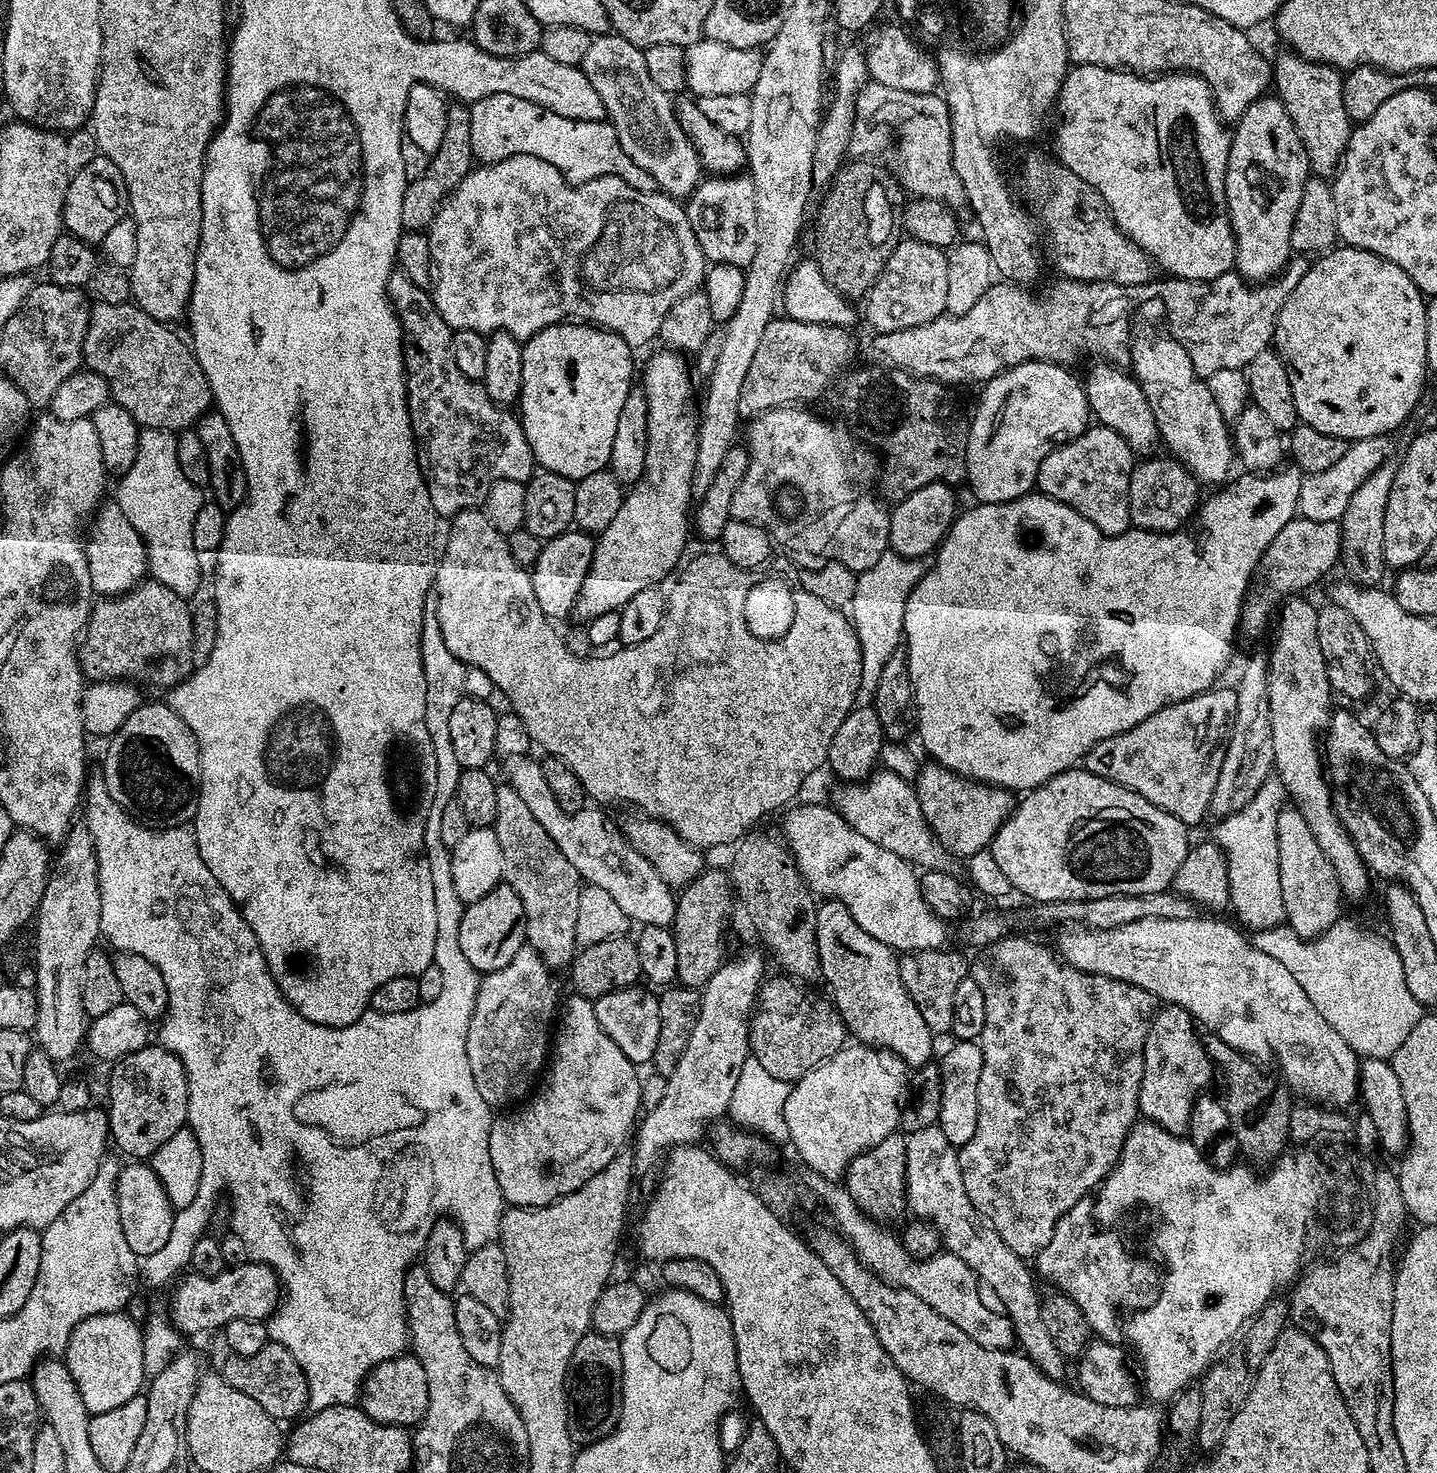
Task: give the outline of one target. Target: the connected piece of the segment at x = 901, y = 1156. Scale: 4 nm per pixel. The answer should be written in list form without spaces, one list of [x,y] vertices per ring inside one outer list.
[[[893,1134],[882,1138],[878,1146],[858,1154],[846,1166],[848,1172],[842,1179],[843,1187],[848,1189],[850,1198],[871,1220],[885,1226],[896,1226],[908,1212],[906,1198],[906,1139]]]

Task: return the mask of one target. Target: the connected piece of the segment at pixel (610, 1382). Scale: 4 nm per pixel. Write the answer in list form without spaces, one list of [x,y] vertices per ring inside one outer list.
[[[589,1331],[571,1355],[566,1387],[568,1390],[567,1429],[573,1445],[590,1446],[616,1428],[621,1416],[621,1348],[617,1337]]]

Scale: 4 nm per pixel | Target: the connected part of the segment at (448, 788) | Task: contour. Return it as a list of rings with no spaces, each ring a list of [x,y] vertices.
[[[435,599],[426,602],[426,610],[422,618],[422,670],[426,674],[426,730],[430,730],[430,742],[434,742],[434,758],[438,758],[438,782],[434,790],[434,802],[428,809],[426,826],[424,827],[424,846],[429,850],[444,848],[442,842],[442,813],[456,799],[458,778],[461,774],[460,763],[454,754],[454,746],[450,742],[450,713],[460,700],[465,699],[464,683],[470,675],[469,669],[454,654],[450,654],[446,642],[442,639],[442,626],[438,626],[438,610]]]

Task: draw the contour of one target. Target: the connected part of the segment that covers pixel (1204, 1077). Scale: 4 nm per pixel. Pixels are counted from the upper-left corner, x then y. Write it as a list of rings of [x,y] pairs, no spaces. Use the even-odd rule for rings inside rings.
[[[1169,1004],[1152,1017],[1150,1034],[1146,1034],[1142,1086],[1138,1094],[1140,1116],[1175,1136],[1187,1137],[1194,1102],[1207,1089],[1204,1087],[1211,1082],[1212,1076],[1214,1080],[1213,1065],[1201,1041],[1196,1041],[1196,1032],[1198,1025],[1192,1015],[1177,1004]]]

